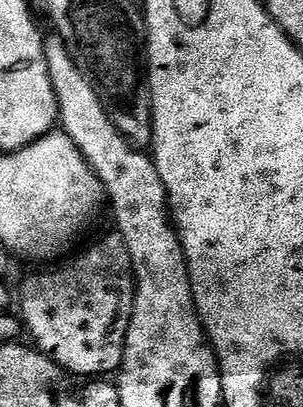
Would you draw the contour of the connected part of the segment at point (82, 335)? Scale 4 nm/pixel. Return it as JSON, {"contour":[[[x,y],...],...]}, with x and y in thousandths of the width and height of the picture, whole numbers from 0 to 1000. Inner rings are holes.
{"contour":[[[380,568],[360,572],[363,572],[360,582],[343,582],[333,587],[333,592],[310,595],[307,602],[297,604],[294,612],[284,614],[281,622],[267,627],[267,631],[244,634],[241,641],[228,646],[228,651],[211,651],[201,656],[201,661],[172,661],[162,666],[162,671],[119,671],[109,676],[109,681],[86,683],[79,690],[79,703],[73,703],[66,710],[66,762],[59,762],[59,769],[63,776],[73,781],[76,796],[86,801],[89,816],[92,808],[99,816],[106,816],[109,833],[102,830],[102,835],[112,840],[116,855],[129,857],[135,867],[149,867],[152,875],[168,882],[168,887],[185,889],[185,894],[198,899],[201,909],[224,914],[228,907],[231,914],[254,916],[257,924],[277,926],[274,931],[317,931],[327,929],[333,921],[350,921],[337,916],[380,919],[386,909],[393,909],[396,894],[403,892],[403,882],[409,880],[409,835],[416,833],[416,813],[422,811],[422,794],[436,781],[436,732],[442,727],[442,683],[436,676],[436,639],[429,636],[429,627],[416,617],[416,597],[396,582],[396,575]]]}

